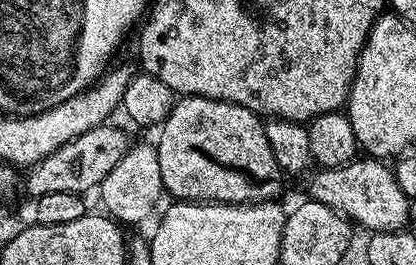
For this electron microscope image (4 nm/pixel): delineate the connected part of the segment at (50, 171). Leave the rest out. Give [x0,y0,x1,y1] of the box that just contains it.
[23,125,131,197]

